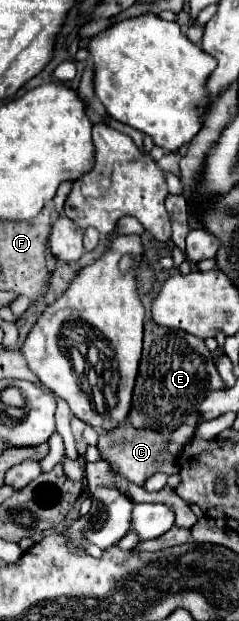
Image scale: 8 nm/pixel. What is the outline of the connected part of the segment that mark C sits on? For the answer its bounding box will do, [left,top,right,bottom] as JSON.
[97,424,179,486]

